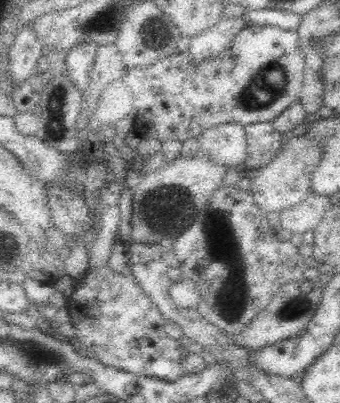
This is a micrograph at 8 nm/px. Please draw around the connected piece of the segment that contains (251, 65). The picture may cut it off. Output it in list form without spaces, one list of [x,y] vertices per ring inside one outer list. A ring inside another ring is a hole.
[[[256,24],[242,28],[234,35],[230,48],[226,47],[216,58],[198,67],[191,66],[183,49],[154,65],[126,67],[120,80],[131,97],[134,111],[128,120],[129,142],[137,151],[149,152],[157,143],[172,139],[195,141],[202,131],[220,124],[238,123],[245,126],[256,122],[271,122],[288,105],[298,100],[304,73],[305,56],[299,34],[278,26]]]

